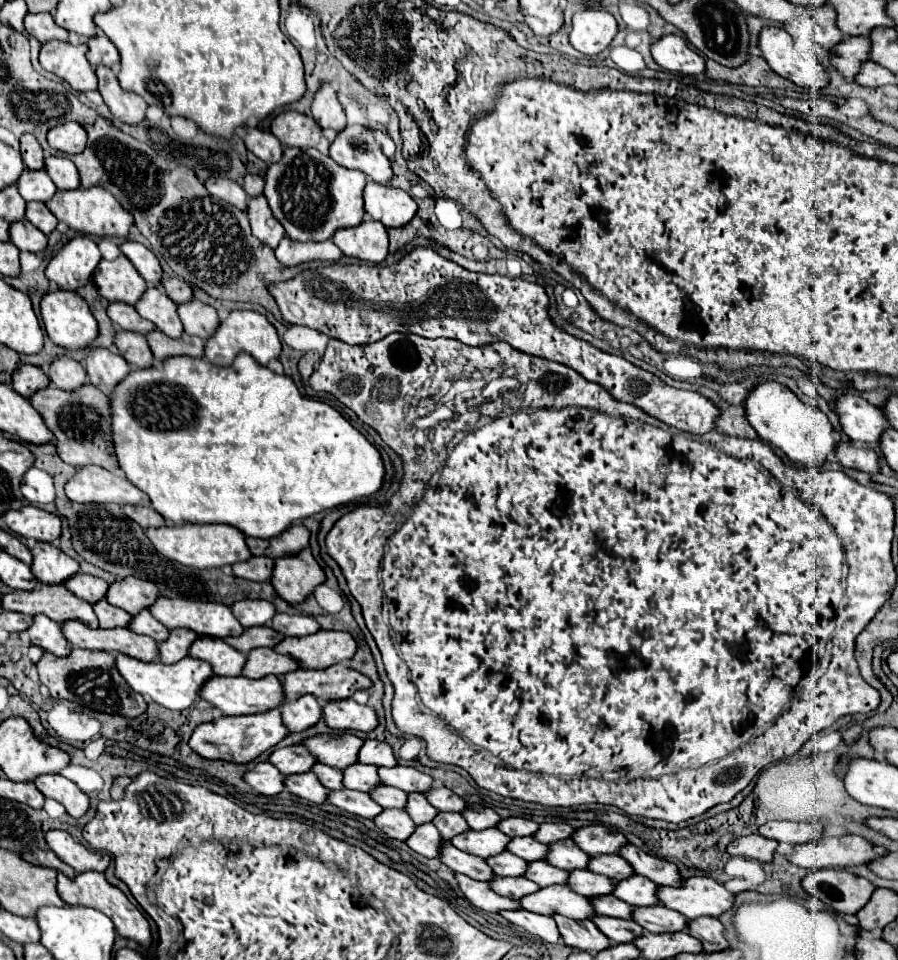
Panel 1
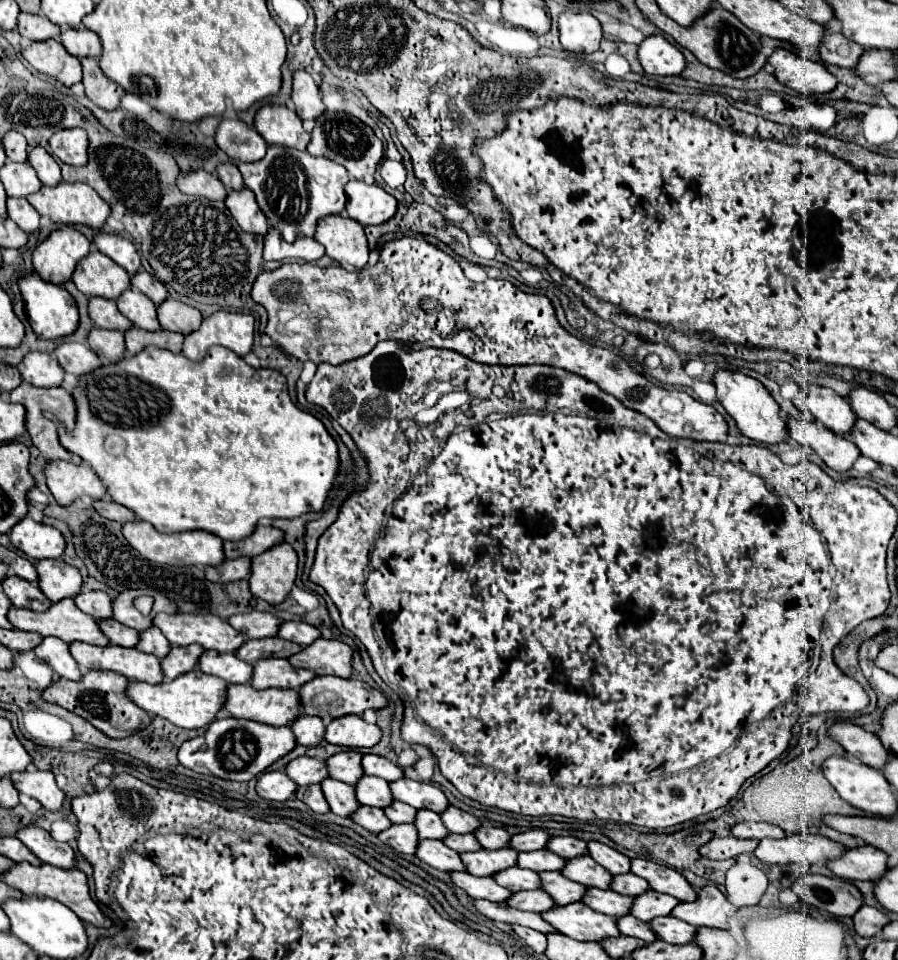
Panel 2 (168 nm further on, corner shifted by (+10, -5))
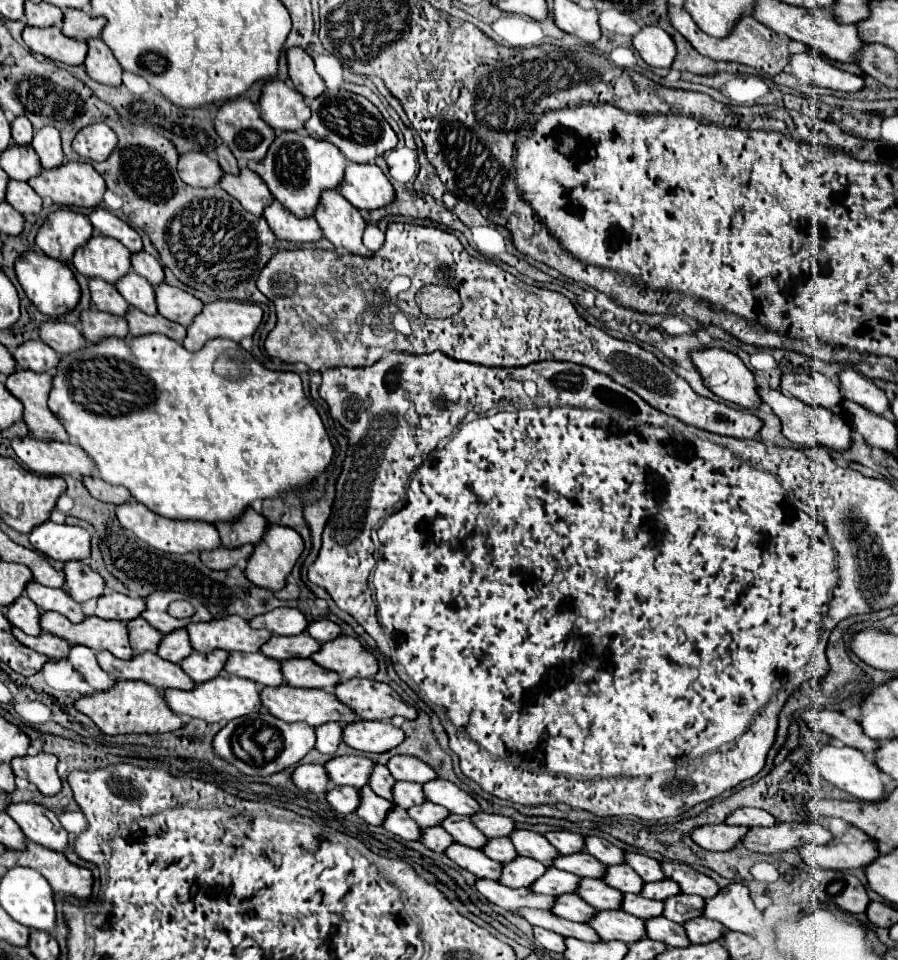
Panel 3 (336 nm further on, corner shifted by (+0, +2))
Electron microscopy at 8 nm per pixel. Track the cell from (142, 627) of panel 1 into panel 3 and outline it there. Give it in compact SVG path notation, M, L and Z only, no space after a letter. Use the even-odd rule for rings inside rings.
M177 628L169 634L163 634L161 638L161 644L157 648L157 654L163 658L163 660L169 660L169 662L181 662L185 656L189 656L193 652L191 644L189 644L189 636L185 632L185 628Z

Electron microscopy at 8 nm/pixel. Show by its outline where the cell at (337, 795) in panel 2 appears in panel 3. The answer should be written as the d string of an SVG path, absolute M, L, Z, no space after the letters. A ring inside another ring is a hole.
M369 786L359 788L359 806L355 814L361 816L365 822L373 826L381 826L381 820L385 818L385 812L389 812L389 808L393 808L393 804L377 796Z

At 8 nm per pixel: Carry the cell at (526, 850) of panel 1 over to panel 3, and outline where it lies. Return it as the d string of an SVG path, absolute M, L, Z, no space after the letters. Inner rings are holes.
M575 852L575 854L559 854L557 858L551 860L555 868L559 870L565 870L565 872L571 872L579 878L583 876L589 876L589 878L601 878L603 872L605 872L605 864L597 862L593 856L589 856L587 852Z

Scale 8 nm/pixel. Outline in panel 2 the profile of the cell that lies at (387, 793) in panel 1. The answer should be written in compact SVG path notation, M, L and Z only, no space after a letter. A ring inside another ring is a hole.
M393 801L393 805L389 805L385 809L385 815L391 819L391 823L415 823L417 809L411 807L411 805L407 805L407 803Z

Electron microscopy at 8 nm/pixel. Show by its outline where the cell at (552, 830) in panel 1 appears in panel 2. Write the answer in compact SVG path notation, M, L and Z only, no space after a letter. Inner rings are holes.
M551 837L547 843L547 849L551 849L553 853L557 853L559 857L565 857L565 859L589 855L587 843L577 837Z

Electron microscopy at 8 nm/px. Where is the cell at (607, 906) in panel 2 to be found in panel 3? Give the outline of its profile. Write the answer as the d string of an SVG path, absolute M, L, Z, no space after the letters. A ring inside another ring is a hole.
M623 894L623 902L621 908L637 918L653 918L653 916L661 916L663 912L663 902L659 900L649 900L643 898L641 894Z

